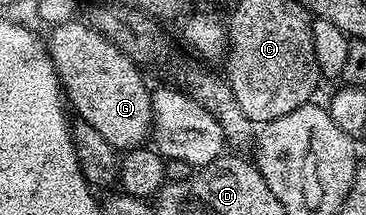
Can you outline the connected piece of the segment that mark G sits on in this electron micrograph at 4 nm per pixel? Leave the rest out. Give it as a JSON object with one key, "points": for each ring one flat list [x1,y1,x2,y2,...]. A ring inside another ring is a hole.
{"points":[[70,19,61,22,50,32,51,37,46,38,47,49,51,52,59,81,63,84,64,98,74,116,89,123,89,127,93,127,93,131,100,133,104,139,109,139,109,143,117,151,140,148,151,136,152,90,147,89,147,81,143,78,144,70,125,51,118,49,106,35,92,28,86,20]]}

